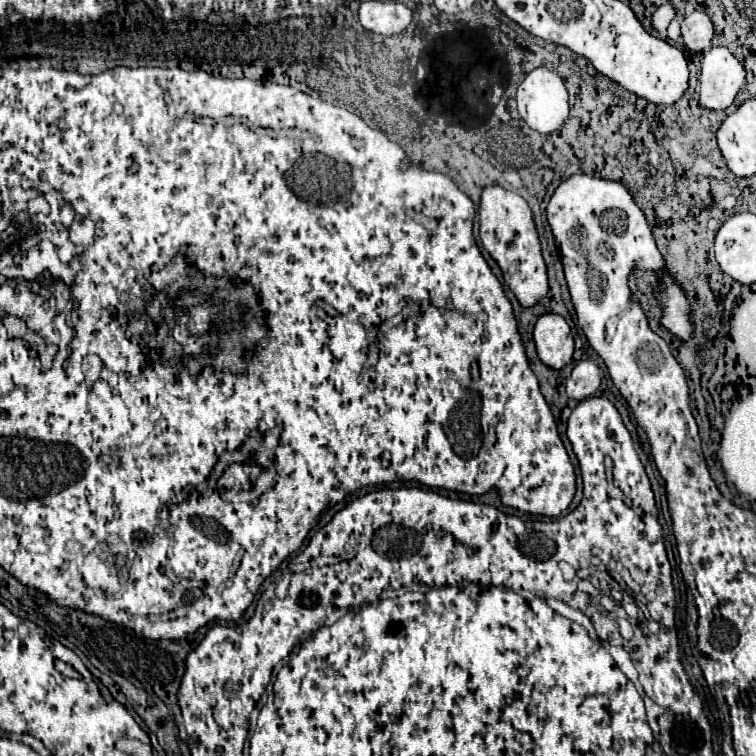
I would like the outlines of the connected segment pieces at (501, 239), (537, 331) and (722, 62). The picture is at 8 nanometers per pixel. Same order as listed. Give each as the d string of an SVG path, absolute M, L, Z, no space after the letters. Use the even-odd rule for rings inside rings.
M499 185L485 187L479 203L479 237L485 251L489 251L489 255L501 267L505 283L521 307L533 307L547 295L547 267L541 255L541 243L535 231L533 213L521 195Z
M545 313L537 319L533 329L533 339L539 359L551 367L561 369L571 363L573 357L573 337L567 321L561 315Z
M725 47L711 49L703 57L701 105L709 109L729 109L745 85L745 67Z

